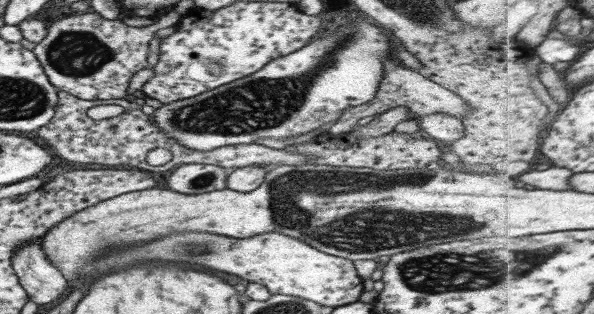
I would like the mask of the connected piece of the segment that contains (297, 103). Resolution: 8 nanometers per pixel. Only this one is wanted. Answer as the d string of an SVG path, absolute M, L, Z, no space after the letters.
M355 19L350 20L321 39L313 38L303 48L271 60L249 76L243 76L191 98L162 104L150 116L152 123L179 146L198 151L237 144L255 144L258 139L264 138L285 140L326 128L335 122L346 108L371 100L383 76L383 65L396 61L393 48L397 42L372 20L358 19L357 22Z

